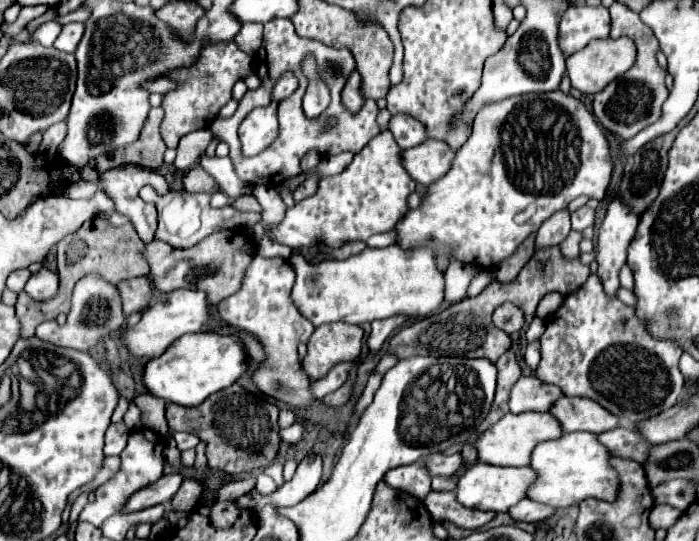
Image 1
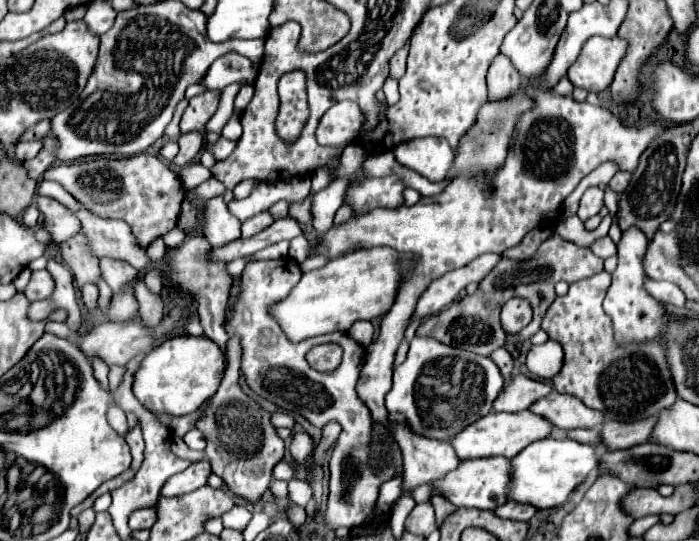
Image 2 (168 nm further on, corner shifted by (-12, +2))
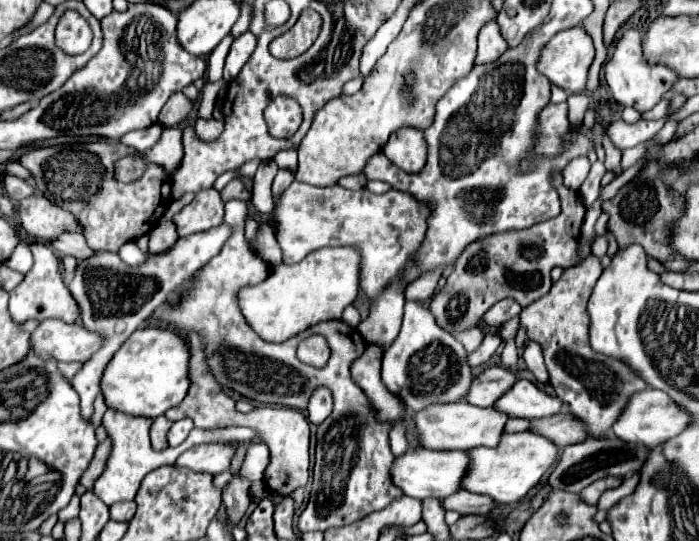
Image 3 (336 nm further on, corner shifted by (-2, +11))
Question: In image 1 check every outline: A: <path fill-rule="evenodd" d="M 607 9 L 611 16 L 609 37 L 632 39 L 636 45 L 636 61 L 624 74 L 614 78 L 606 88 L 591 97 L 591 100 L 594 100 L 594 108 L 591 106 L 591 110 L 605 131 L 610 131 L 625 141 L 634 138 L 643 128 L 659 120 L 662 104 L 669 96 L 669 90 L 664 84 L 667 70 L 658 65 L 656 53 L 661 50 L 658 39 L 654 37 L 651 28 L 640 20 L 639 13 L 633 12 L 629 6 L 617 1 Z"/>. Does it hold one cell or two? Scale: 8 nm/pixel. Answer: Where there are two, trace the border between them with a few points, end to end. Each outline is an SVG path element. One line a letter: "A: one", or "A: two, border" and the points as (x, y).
A: one

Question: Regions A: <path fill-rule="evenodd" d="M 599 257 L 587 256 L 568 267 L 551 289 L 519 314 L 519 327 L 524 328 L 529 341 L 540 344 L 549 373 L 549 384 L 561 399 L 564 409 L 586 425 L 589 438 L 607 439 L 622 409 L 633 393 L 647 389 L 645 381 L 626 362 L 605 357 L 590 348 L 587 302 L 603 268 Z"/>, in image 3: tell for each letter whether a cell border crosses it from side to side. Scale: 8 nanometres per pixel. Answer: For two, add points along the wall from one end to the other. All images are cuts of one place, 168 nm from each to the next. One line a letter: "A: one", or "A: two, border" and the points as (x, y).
A: one

